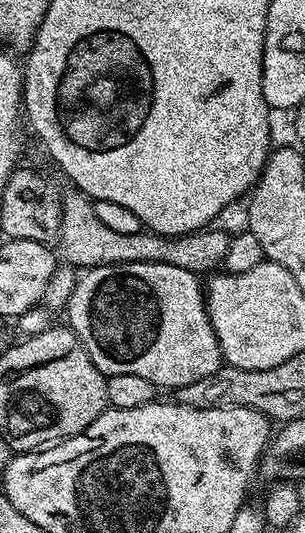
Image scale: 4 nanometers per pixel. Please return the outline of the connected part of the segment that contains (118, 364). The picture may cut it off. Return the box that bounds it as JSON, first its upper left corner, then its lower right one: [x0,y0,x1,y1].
[67,262,222,390]

